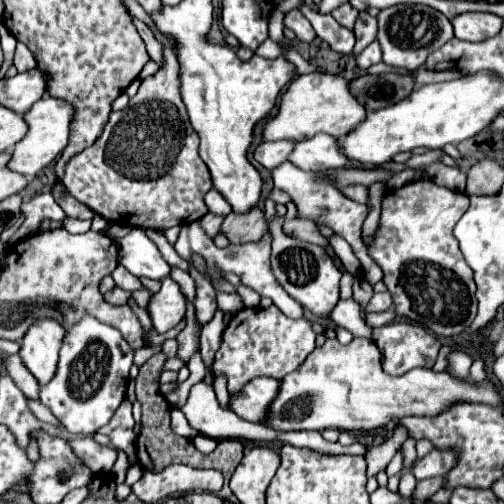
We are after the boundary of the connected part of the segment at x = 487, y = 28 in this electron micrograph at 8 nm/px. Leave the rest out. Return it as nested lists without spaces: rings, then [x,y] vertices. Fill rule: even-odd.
[[[460,13],[452,19],[452,27],[456,39],[482,41],[500,31],[502,19],[492,13]]]

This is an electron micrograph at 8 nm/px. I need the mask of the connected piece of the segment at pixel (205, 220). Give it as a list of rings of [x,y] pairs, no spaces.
[[[206,213],[198,223],[202,225],[202,229],[208,233],[208,237],[216,237],[220,233],[220,225],[222,225],[224,217],[218,217],[218,215],[212,215],[212,213]]]

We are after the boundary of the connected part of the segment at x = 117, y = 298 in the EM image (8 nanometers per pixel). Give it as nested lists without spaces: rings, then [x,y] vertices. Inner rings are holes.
[[[114,287],[112,291],[108,291],[108,293],[104,295],[104,299],[106,299],[110,305],[124,305],[128,297],[130,297],[130,293],[122,291],[120,287]]]

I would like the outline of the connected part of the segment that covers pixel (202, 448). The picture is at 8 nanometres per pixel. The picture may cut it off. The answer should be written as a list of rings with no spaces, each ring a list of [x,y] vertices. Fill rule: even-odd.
[[[196,435],[196,437],[192,439],[192,443],[194,443],[194,447],[196,447],[200,453],[212,453],[212,451],[216,449],[216,445],[218,445],[216,439],[210,439],[210,437],[206,437],[206,435]]]

